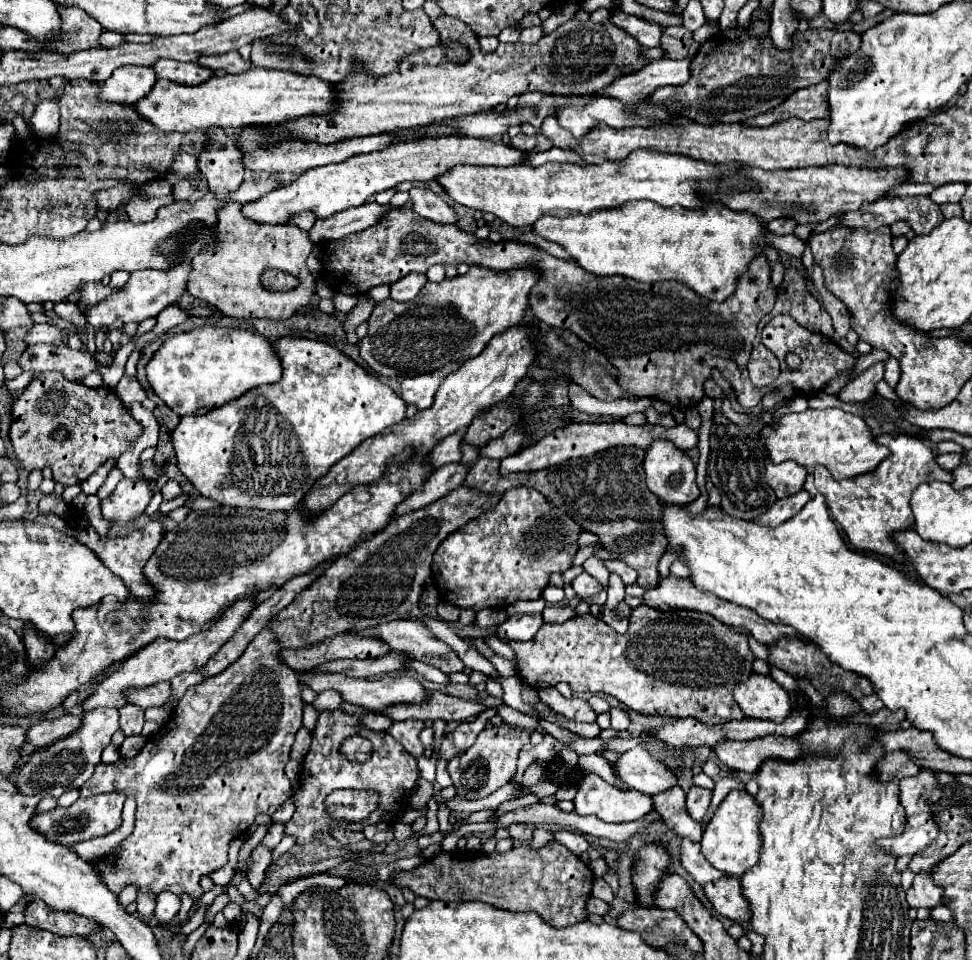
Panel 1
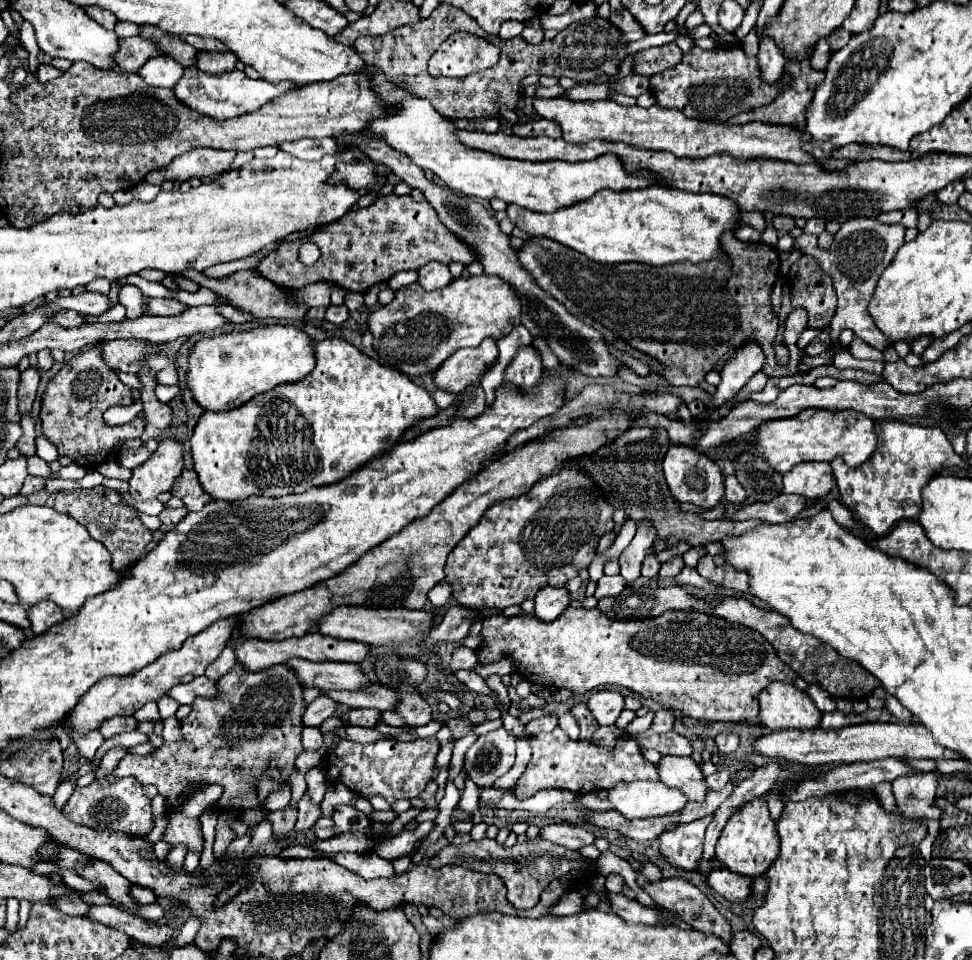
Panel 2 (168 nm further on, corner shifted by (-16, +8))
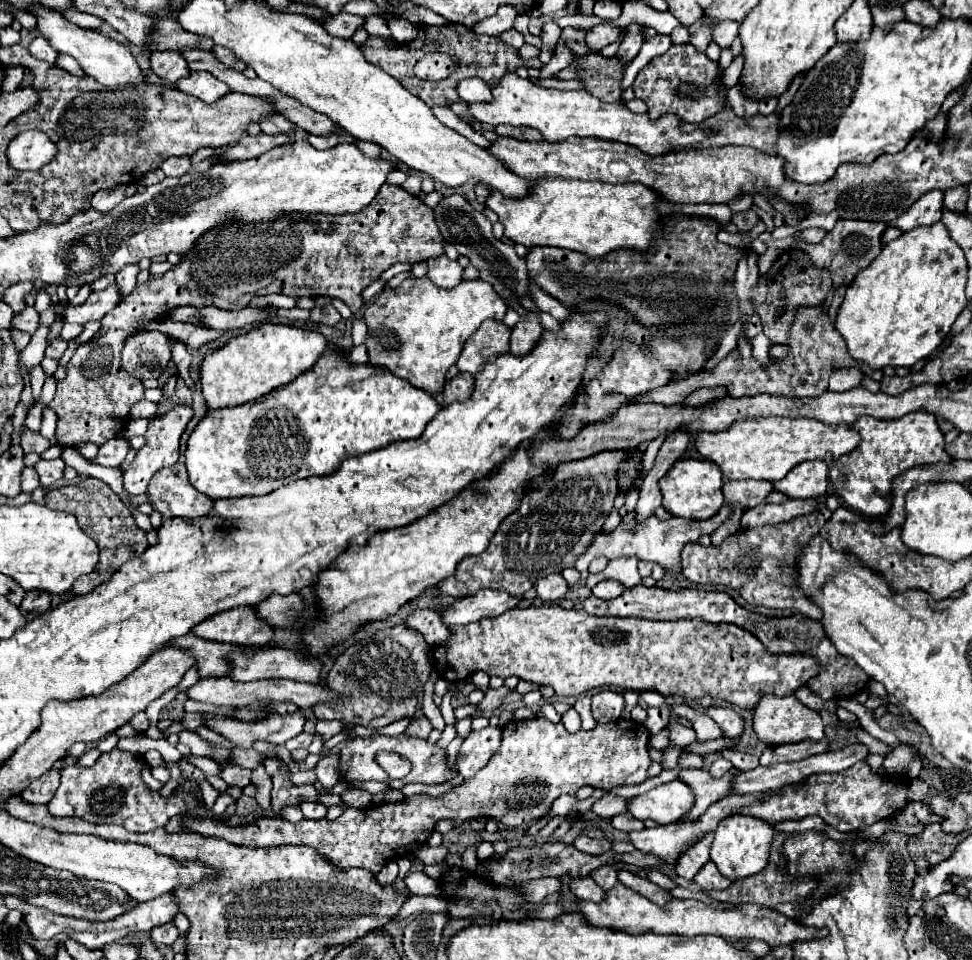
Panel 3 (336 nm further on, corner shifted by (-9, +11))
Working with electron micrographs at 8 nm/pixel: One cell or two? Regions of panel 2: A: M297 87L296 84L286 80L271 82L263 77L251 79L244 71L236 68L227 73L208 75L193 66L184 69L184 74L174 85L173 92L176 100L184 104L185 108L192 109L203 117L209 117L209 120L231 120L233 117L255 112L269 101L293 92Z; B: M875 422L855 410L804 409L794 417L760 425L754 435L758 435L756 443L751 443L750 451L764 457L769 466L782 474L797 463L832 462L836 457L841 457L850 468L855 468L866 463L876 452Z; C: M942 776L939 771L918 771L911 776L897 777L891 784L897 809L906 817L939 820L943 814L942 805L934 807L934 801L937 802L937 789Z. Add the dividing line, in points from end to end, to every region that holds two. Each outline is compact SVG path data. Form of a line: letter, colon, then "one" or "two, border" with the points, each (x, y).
A: one
B: one
C: one

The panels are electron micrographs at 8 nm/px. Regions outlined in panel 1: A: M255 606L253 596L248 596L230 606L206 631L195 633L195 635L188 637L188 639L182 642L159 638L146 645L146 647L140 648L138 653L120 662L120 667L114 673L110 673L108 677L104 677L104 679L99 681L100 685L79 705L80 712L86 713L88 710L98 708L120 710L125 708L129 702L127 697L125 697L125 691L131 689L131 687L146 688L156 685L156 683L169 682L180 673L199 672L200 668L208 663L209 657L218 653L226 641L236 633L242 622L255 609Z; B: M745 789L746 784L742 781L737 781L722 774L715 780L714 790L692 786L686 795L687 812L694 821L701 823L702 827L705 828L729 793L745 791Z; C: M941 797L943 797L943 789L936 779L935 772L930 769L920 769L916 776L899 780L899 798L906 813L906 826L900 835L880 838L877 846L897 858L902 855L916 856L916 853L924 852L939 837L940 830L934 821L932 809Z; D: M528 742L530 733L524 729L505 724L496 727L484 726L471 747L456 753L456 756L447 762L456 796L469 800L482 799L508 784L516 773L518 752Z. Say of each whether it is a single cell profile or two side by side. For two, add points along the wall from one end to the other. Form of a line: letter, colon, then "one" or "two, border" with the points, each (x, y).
A: one
B: two, border (713, 790), (709, 807), (704, 813), (701, 822)
C: one
D: one

